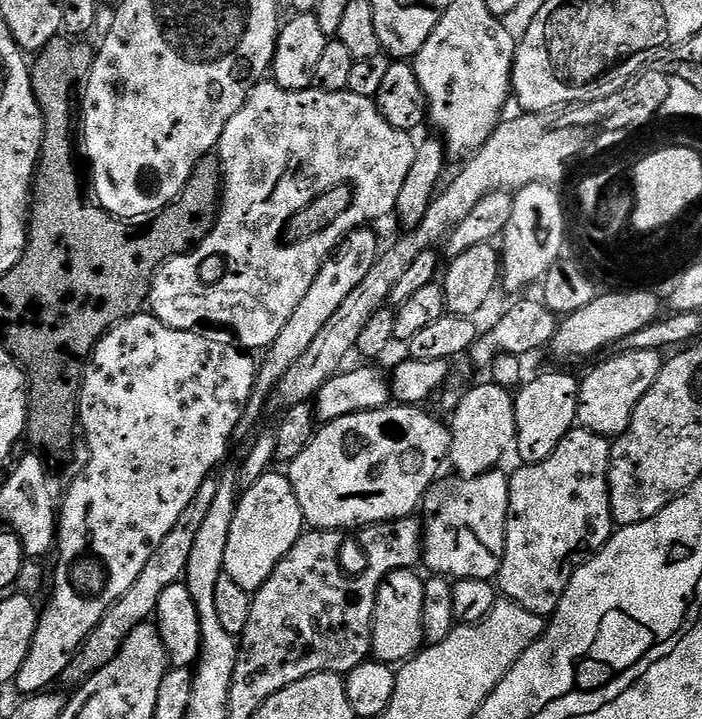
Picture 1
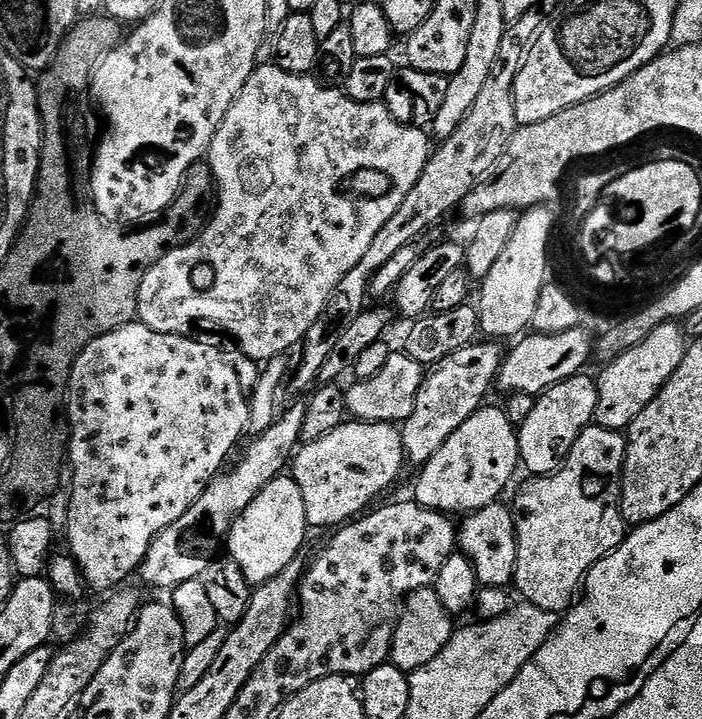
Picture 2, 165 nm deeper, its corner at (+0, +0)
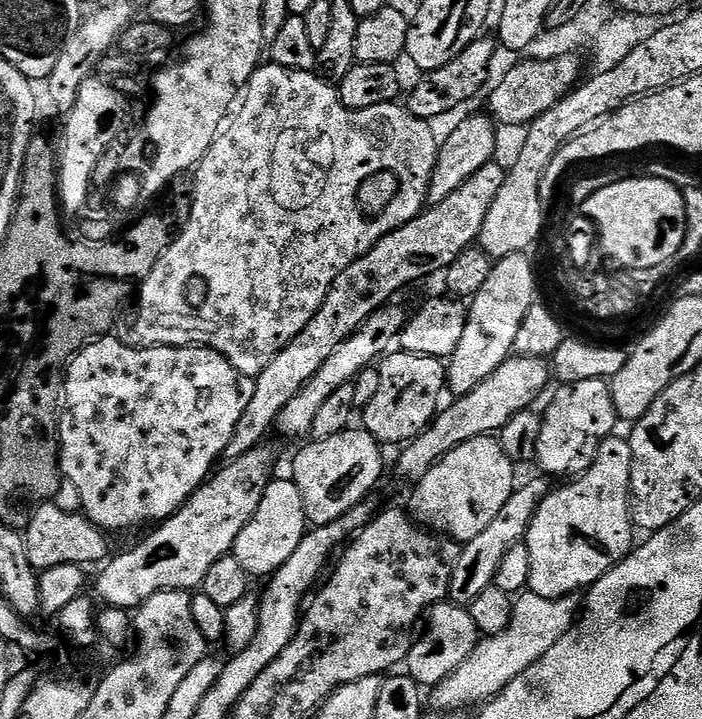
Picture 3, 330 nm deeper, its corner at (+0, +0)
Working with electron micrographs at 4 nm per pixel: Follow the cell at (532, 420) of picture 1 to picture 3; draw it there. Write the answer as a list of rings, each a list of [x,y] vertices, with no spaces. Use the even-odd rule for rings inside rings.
[[[583,380],[582,382],[574,382],[573,384],[565,384],[557,387],[556,397],[548,404],[548,409],[543,409],[542,419],[540,422],[540,433],[538,434],[538,450],[536,451],[536,458],[534,461],[535,467],[540,467],[545,477],[553,478],[552,476],[568,476],[564,478],[575,478],[580,473],[585,472],[587,468],[594,462],[594,458],[598,454],[598,450],[602,446],[602,442],[607,436],[613,435],[617,431],[618,417],[614,410],[614,398],[612,397],[612,385],[608,380]]]

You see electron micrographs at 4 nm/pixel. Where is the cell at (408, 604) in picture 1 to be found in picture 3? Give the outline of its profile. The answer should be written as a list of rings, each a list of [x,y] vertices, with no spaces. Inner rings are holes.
[[[441,602],[429,608],[423,628],[413,639],[412,649],[408,651],[406,661],[407,675],[421,686],[441,684],[451,672],[462,666],[462,662],[466,662],[466,658],[475,650],[482,636],[474,626],[474,618],[470,618],[467,607],[451,602]],[[427,620],[428,625],[426,625]],[[423,628],[424,633],[422,633]]]

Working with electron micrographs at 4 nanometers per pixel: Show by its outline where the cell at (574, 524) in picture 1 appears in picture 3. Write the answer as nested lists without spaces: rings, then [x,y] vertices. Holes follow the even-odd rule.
[[[620,434],[607,436],[590,467],[565,484],[568,484],[565,488],[553,487],[548,497],[540,501],[528,527],[526,543],[530,550],[530,578],[527,591],[538,594],[538,598],[557,600],[591,588],[634,547],[634,525],[630,515],[632,445],[625,437],[623,440]]]

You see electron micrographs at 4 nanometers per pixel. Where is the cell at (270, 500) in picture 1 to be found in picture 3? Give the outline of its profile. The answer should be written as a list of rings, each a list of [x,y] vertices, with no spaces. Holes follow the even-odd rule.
[[[273,478],[262,494],[262,502],[258,502],[258,510],[246,522],[246,526],[238,534],[234,555],[238,562],[242,562],[242,570],[248,572],[249,577],[271,577],[298,550],[298,542],[302,542],[306,531],[306,517],[302,494],[298,490],[295,480],[291,478]]]

